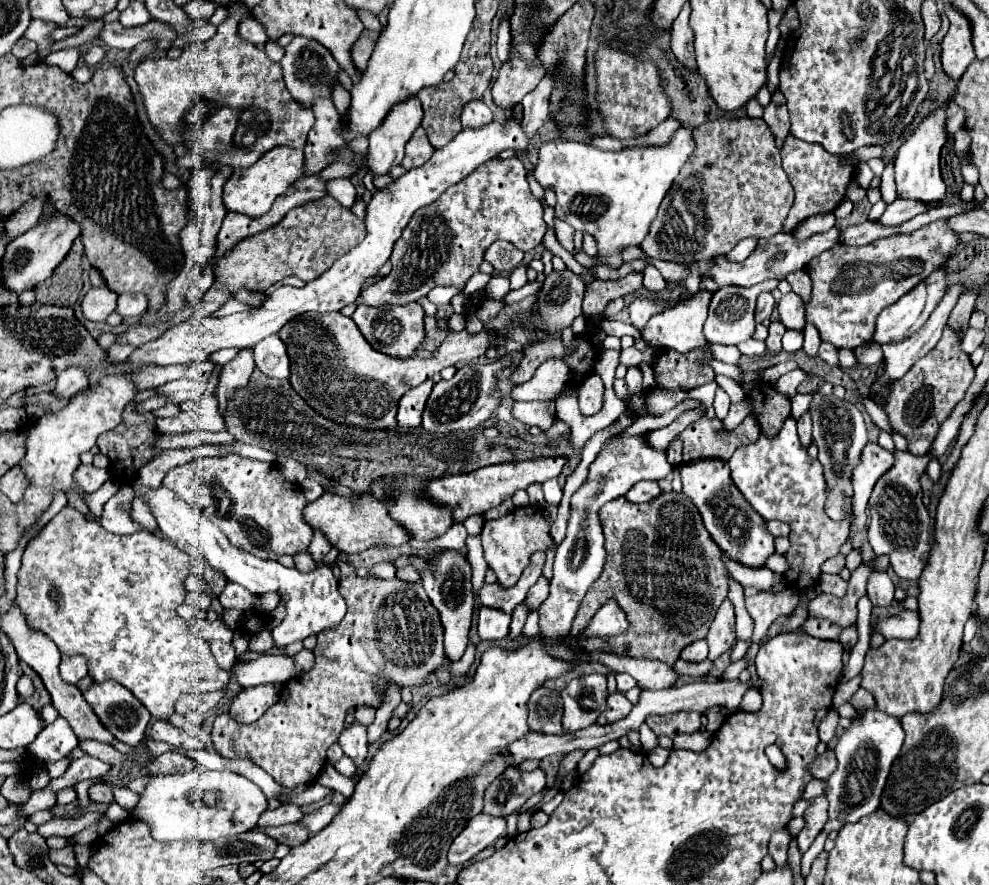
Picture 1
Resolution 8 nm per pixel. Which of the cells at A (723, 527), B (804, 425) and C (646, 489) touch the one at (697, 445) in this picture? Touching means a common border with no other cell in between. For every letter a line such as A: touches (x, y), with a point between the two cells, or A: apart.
A: touches (705, 458)
B: apart
C: apart

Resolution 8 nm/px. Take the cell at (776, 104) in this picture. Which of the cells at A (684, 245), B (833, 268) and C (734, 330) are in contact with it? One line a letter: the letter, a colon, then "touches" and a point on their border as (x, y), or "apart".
A: touches (772, 132)
B: apart
C: apart

